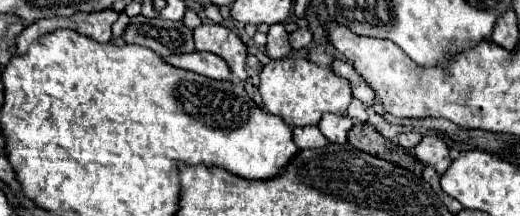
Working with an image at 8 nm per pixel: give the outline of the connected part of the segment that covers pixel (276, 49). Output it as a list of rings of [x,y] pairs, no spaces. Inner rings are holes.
[[[272,24],[270,26],[266,50],[268,50],[268,56],[274,58],[274,60],[284,58],[284,56],[288,56],[292,52],[292,46],[288,42],[288,32],[286,32],[284,24]]]

